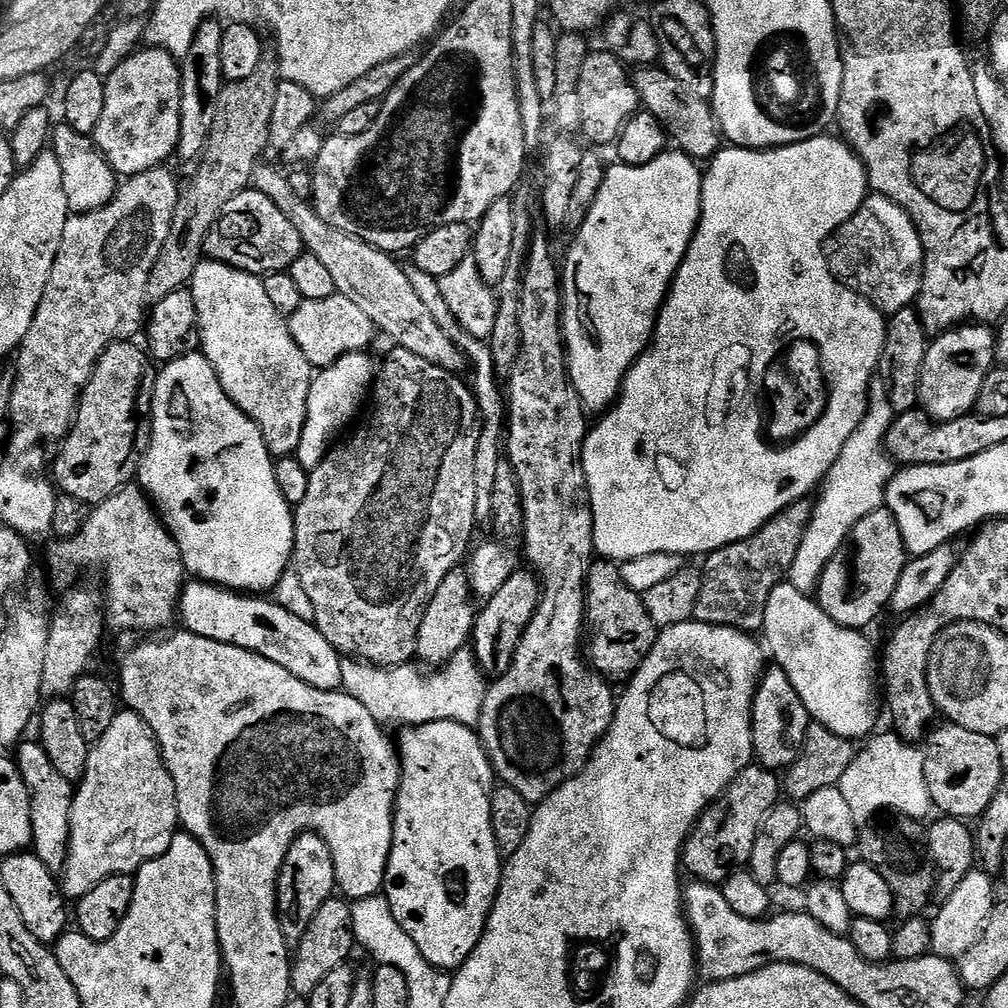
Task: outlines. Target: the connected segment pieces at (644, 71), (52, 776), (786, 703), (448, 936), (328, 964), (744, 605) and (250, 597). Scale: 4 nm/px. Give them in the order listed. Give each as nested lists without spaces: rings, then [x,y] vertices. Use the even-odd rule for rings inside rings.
[[[644,66],[637,69],[633,75],[633,84],[643,109],[657,118],[671,141],[673,138],[681,151],[700,162],[710,160],[719,152],[722,133],[709,101],[696,98],[692,95],[694,93],[660,66]]]
[[[24,742],[15,749],[14,759],[20,767],[22,778],[30,794],[30,822],[32,823],[32,848],[43,858],[46,866],[54,874],[63,873],[68,860],[70,842],[70,814],[72,813],[73,781],[67,780],[58,772],[50,760],[43,744]]]
[[[778,666],[769,667],[756,685],[756,697],[752,703],[752,750],[759,767],[788,769],[800,757],[808,739],[809,723],[806,706],[802,698],[798,698],[798,690],[794,690],[788,675]]]
[[[435,720],[429,724],[408,726],[398,736],[398,751],[400,754],[400,789],[396,795],[396,812],[392,815],[392,849],[388,855],[388,871],[386,873],[386,895],[390,902],[390,910],[396,921],[410,934],[410,938],[422,950],[422,958],[441,970],[461,968],[470,958],[472,951],[484,933],[490,910],[496,901],[500,889],[500,874],[502,857],[498,850],[498,842],[494,838],[492,825],[492,793],[494,791],[494,773],[492,763],[488,760],[488,752],[479,735],[469,725],[459,724],[453,720]]]
[[[333,898],[320,907],[318,914],[309,922],[303,936],[299,937],[294,948],[292,958],[292,991],[297,997],[311,996],[318,985],[328,977],[338,966],[342,966],[349,959],[354,937],[352,935],[352,904],[347,899]]]
[[[811,499],[795,500],[750,538],[707,553],[700,572],[702,594],[698,594],[698,606],[694,606],[695,623],[759,633],[768,619],[770,594],[788,575],[794,554],[798,554],[798,546],[802,546],[813,507]]]
[[[193,579],[191,582],[185,583],[184,591],[180,594],[180,603],[178,605],[178,616],[182,621],[184,619],[183,627],[189,632],[198,634],[202,638],[210,638],[214,642],[226,642],[227,644],[233,644],[239,648],[245,648],[250,650],[254,654],[259,656],[265,656],[270,658],[270,662],[274,662],[278,666],[282,666],[286,670],[290,670],[290,674],[294,674],[302,682],[306,682],[310,686],[314,686],[318,690],[326,690],[327,692],[337,691],[343,685],[344,682],[344,665],[342,663],[341,653],[336,651],[336,647],[326,640],[324,635],[316,629],[315,623],[311,620],[303,620],[298,618],[298,614],[292,614],[290,610],[286,610],[282,605],[276,603],[272,598],[261,598],[256,594],[245,594],[237,592],[235,590],[229,590],[227,588],[221,588],[218,584],[209,584],[202,580]]]

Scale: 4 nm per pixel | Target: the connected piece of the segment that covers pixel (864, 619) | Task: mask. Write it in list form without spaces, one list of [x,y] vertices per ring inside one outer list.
[[[887,507],[878,509],[874,514],[866,514],[866,518],[854,526],[838,554],[830,558],[822,574],[818,589],[821,611],[830,614],[830,618],[842,626],[868,630],[886,612],[894,586],[898,586],[898,578],[902,578],[902,570],[909,559],[898,522]]]

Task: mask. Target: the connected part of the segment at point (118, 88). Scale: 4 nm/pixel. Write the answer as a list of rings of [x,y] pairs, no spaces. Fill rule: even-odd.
[[[144,46],[136,50],[132,55],[125,58],[112,74],[105,79],[106,86],[106,110],[102,110],[102,122],[98,122],[96,131],[94,133],[94,143],[107,160],[108,165],[111,166],[112,171],[116,173],[117,177],[127,178],[130,176],[137,176],[151,168],[159,168],[172,156],[172,151],[177,151],[180,148],[180,74],[182,68],[178,63],[177,57],[171,56],[168,52],[164,52],[161,48],[155,46]]]

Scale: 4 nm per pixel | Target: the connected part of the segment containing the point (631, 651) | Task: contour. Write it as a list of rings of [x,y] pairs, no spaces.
[[[603,558],[597,559],[588,570],[586,628],[590,636],[592,632],[592,645],[586,648],[591,667],[605,678],[628,678],[635,674],[655,646],[658,635],[656,623],[646,614],[643,595],[630,590],[619,567]]]

